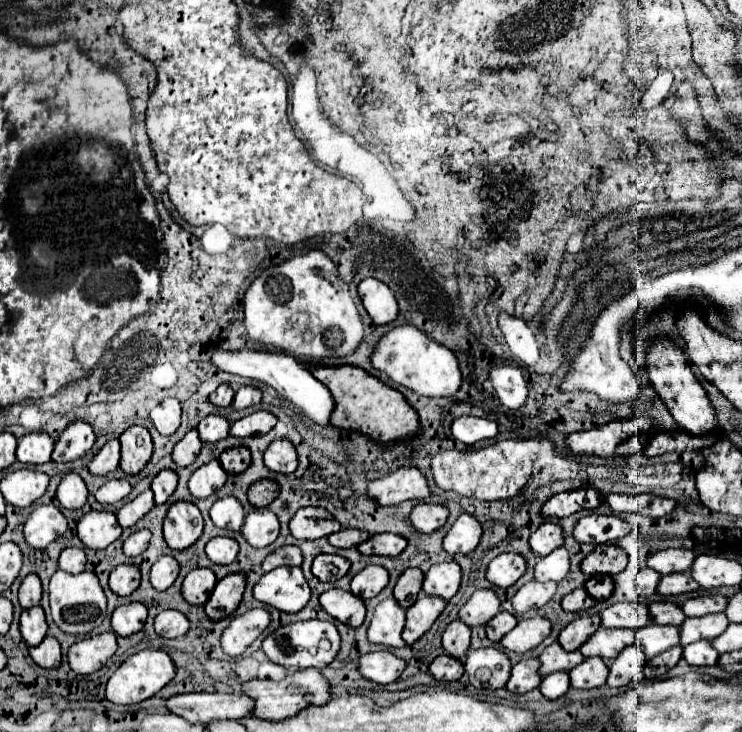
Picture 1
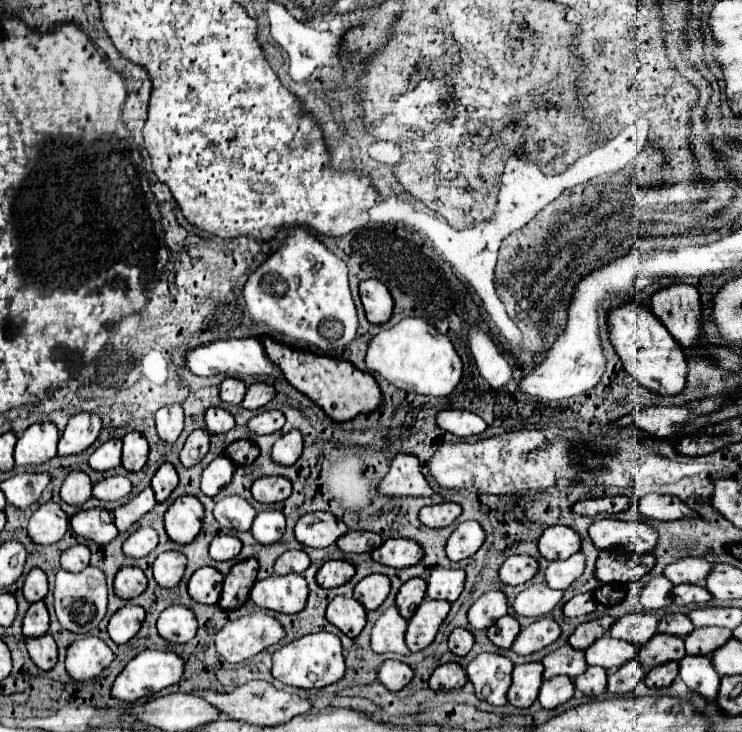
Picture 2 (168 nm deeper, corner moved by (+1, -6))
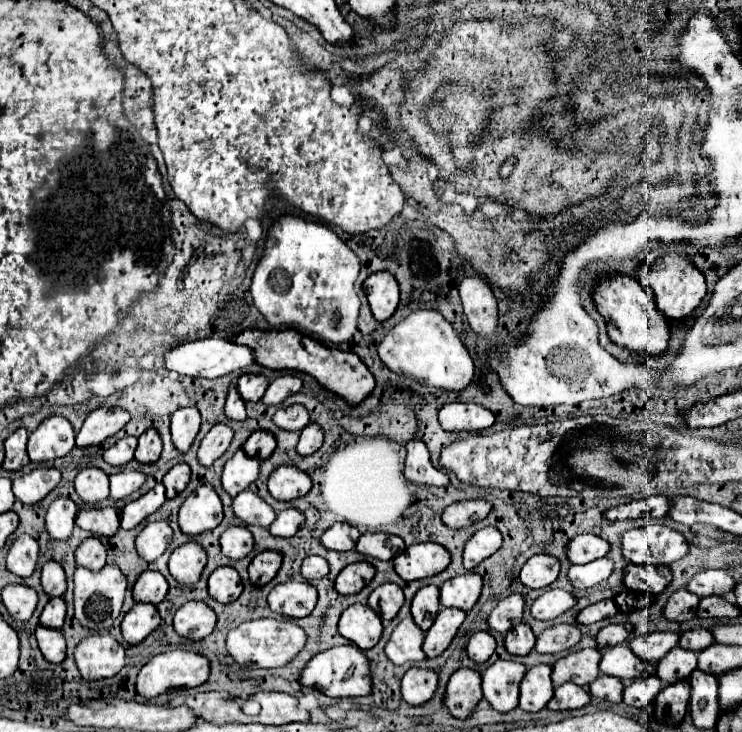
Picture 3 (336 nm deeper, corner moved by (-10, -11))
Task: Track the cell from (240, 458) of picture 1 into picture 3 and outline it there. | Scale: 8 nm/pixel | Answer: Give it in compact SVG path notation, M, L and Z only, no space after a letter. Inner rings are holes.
M254 431L244 443L244 451L248 455L256 455L258 459L268 459L276 449L276 439L270 431Z

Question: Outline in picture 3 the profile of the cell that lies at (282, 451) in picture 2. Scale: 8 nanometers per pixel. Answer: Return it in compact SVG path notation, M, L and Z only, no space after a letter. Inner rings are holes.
M308 423L308 427L302 429L296 449L300 455L312 455L322 447L322 443L324 443L324 429L318 423Z

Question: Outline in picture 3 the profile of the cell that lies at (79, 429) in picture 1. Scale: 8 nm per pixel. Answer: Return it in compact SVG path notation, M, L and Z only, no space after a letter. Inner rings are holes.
M98 407L94 409L82 429L76 435L78 447L90 447L102 443L106 437L116 435L130 421L130 413L122 407Z

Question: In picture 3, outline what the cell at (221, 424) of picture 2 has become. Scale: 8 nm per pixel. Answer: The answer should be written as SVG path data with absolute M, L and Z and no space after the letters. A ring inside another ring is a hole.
M234 383L228 387L228 395L226 395L226 417L236 419L236 421L246 419L246 403L240 397L240 393L238 393Z

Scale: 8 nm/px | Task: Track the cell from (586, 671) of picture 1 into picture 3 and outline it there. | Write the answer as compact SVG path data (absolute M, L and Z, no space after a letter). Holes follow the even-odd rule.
M600 675L596 681L590 683L590 695L600 697L610 703L622 703L622 691L624 691L624 687L622 687L620 679L614 679L608 675Z

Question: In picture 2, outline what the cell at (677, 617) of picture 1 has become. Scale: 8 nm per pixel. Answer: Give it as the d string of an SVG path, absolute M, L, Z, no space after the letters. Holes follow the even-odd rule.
M665 614L665 616L661 616L657 630L665 632L665 634L685 636L685 634L689 634L693 630L693 624L685 614Z

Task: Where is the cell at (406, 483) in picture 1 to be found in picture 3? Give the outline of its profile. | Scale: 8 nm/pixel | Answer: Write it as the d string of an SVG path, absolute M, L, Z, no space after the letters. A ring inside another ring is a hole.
M420 439L408 441L406 451L408 451L408 457L406 457L404 475L408 481L420 483L420 485L436 485L436 487L448 485L448 475L438 471L430 463L430 455L428 455L424 441L420 441Z

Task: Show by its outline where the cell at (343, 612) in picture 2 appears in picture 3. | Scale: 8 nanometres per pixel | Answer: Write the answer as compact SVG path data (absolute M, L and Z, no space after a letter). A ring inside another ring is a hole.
M354 603L350 605L338 623L338 633L358 645L360 649L372 649L382 637L382 621L368 605Z

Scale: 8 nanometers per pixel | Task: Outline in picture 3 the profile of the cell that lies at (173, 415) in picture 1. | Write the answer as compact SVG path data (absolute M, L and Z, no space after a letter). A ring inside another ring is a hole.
M182 407L172 415L172 441L180 453L186 453L200 431L200 413L196 407Z

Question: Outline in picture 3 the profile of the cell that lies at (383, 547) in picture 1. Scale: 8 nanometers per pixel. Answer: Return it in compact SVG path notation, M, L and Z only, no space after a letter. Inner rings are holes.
M416 543L394 559L396 573L406 581L416 581L442 573L450 565L450 553L436 543Z

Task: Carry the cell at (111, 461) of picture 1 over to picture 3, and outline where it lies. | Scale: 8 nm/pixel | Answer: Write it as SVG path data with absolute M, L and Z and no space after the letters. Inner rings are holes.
M124 437L118 443L114 443L110 449L104 451L104 461L110 465L124 465L134 459L134 449L136 449L138 439L136 437Z

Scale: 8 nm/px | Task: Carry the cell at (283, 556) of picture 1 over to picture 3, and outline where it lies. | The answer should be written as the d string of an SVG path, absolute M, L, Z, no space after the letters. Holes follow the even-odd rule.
M308 557L304 563L302 563L302 577L308 579L308 581L314 581L314 579L322 579L326 577L330 571L326 559L322 557Z

